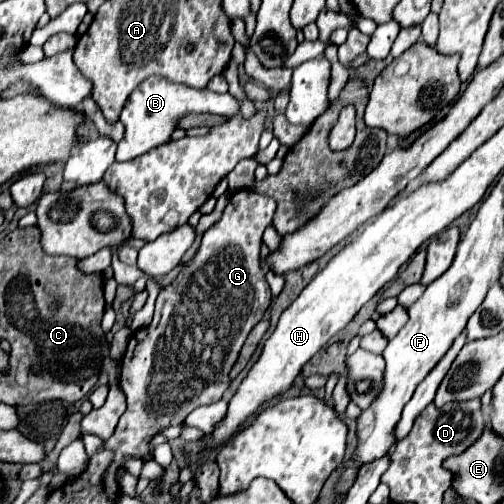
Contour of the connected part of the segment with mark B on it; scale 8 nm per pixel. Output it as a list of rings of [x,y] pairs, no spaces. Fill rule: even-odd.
[[[149,77],[131,93],[119,119],[125,125],[125,141],[117,147],[117,161],[131,161],[153,147],[169,141],[175,131],[177,119],[187,113],[213,113],[213,115],[239,115],[239,101],[231,93],[213,93],[209,89],[191,89],[187,85],[171,83],[165,77]]]

